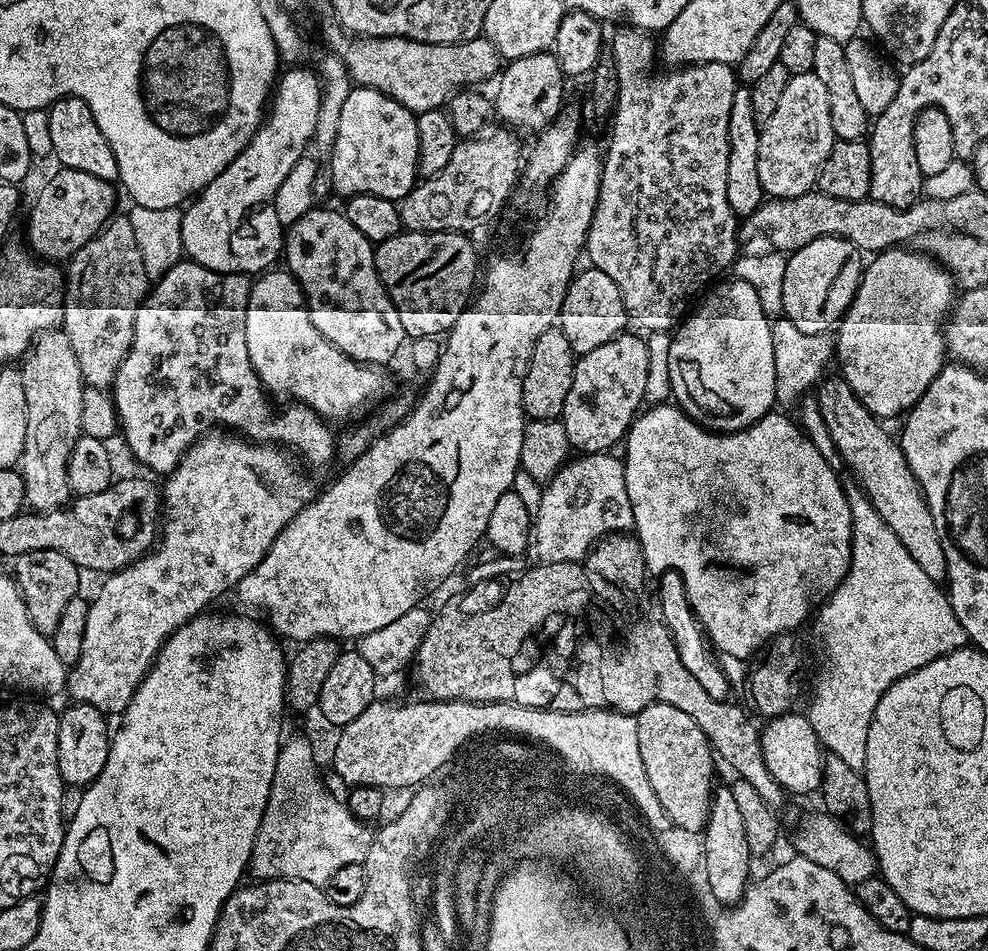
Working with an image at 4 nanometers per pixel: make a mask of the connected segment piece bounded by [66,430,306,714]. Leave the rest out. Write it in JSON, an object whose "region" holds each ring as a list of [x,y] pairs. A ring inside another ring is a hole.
{"region":[[[209,430],[195,444],[185,450],[184,456],[178,462],[178,466],[173,472],[167,473],[165,480],[168,481],[162,484],[162,535],[159,537],[154,551],[147,556],[143,556],[142,559],[137,560],[129,567],[121,568],[120,571],[107,575],[103,579],[105,581],[98,594],[89,603],[86,633],[82,642],[82,656],[69,669],[66,676],[66,690],[68,694],[71,694],[73,701],[88,703],[103,714],[110,714],[110,712],[116,712],[115,714],[123,713],[125,706],[130,702],[130,698],[135,694],[137,686],[141,684],[142,678],[152,667],[152,663],[160,652],[161,646],[186,621],[197,614],[203,613],[207,609],[204,607],[215,598],[216,584],[212,579],[220,580],[224,576],[224,584],[228,587],[228,590],[235,589],[240,580],[246,578],[246,574],[250,574],[256,569],[258,562],[262,562],[262,558],[268,553],[270,546],[278,538],[278,534],[282,534],[284,527],[302,511],[306,503],[305,497],[300,497],[299,478],[288,469],[288,464],[284,461],[284,456],[279,450],[281,451],[276,446],[257,446],[243,435],[233,434],[228,430]]]}

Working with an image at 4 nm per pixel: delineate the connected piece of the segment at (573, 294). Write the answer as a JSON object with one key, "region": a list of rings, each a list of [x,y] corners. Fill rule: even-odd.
{"region":[[[591,266],[583,268],[573,275],[568,284],[558,321],[562,334],[566,334],[566,342],[570,342],[572,355],[576,358],[590,354],[590,350],[598,350],[602,342],[610,342],[615,336],[621,335],[627,329],[624,327],[630,324],[618,286],[606,274],[602,274],[602,270]]]}

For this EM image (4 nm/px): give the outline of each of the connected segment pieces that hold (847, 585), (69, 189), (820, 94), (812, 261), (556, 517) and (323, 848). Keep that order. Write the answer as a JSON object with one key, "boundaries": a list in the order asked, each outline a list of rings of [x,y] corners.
{"boundaries":[[[[845,479],[843,486],[852,515],[852,561],[843,582],[819,605],[814,616],[816,640],[824,651],[824,661],[820,664],[820,673],[816,676],[806,715],[821,745],[831,755],[842,758],[842,762],[860,770],[866,758],[870,722],[882,694],[890,690],[895,680],[901,680],[906,674],[965,647],[969,639],[962,630],[962,622],[958,622],[954,614],[945,589],[937,581],[931,580],[918,567],[918,562],[910,558],[910,554],[906,554],[906,546],[898,542],[898,534],[886,526],[855,479]]],[[[61,167],[59,171],[41,186],[28,216],[27,243],[37,257],[48,262],[71,260],[74,253],[90,242],[90,238],[103,230],[117,211],[113,181],[94,178],[94,174],[73,168]]],[[[814,71],[789,76],[786,90],[782,93],[782,99],[778,101],[770,122],[766,122],[760,129],[758,182],[762,182],[765,197],[785,200],[813,191],[816,188],[816,179],[822,162],[826,162],[826,154],[830,154],[836,141],[834,126],[830,126],[830,98],[826,94],[826,85]]],[[[837,236],[818,238],[787,257],[786,279],[782,281],[783,319],[794,322],[802,334],[827,332],[839,325],[856,296],[862,275],[862,253],[849,240]]],[[[585,453],[567,461],[559,473],[545,485],[545,492],[534,510],[532,524],[532,548],[536,550],[537,561],[543,564],[558,562],[579,563],[591,551],[591,548],[605,536],[613,533],[625,533],[635,527],[633,508],[626,492],[625,468],[621,457],[613,453]]],[[[292,736],[280,745],[278,762],[274,770],[274,782],[268,795],[268,805],[258,826],[256,841],[252,847],[250,872],[257,881],[301,880],[321,886],[328,884],[330,878],[342,866],[363,864],[374,839],[374,832],[365,821],[356,816],[343,799],[335,800],[328,793],[326,785],[320,781],[320,768],[316,765],[316,752],[304,736]]]]}

